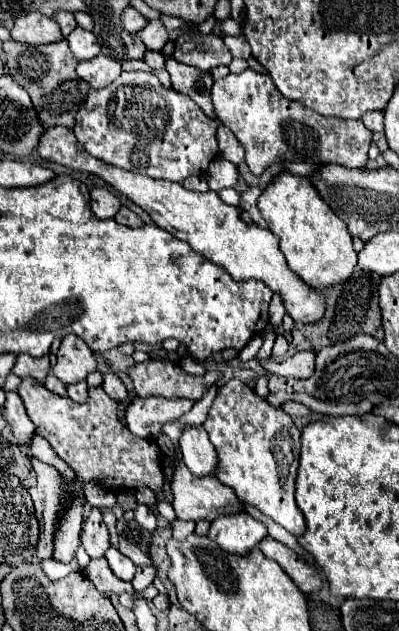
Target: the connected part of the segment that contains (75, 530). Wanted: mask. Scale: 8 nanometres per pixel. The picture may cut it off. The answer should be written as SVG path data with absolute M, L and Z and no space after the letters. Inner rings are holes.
M22 378L16 390L26 406L30 420L36 426L36 432L50 442L54 452L78 474L78 480L70 482L72 504L62 518L56 540L54 540L54 558L70 562L80 546L82 530L82 484L96 480L112 490L128 490L138 486L150 486L154 492L162 488L162 468L160 468L160 448L152 440L136 438L130 430L120 426L118 420L118 402L114 402L102 386L92 388L84 404L76 404L70 398L62 398L46 390L34 378Z

